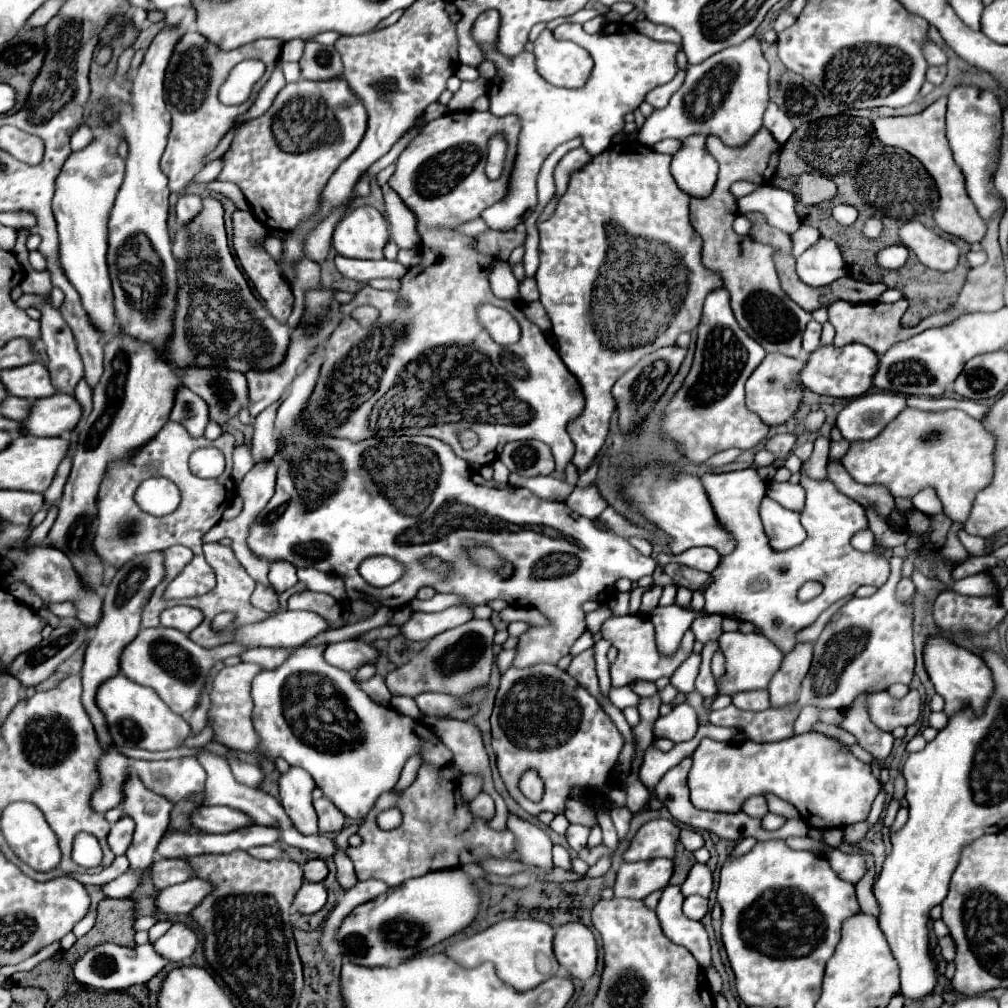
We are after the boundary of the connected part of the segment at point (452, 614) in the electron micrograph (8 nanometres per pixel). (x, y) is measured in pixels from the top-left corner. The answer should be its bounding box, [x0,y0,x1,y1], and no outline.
[399,606,471,642]

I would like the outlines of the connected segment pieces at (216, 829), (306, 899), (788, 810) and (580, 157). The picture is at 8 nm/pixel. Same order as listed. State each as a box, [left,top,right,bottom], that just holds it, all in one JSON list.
[[189,806,253,834],[295,882,327,914],[764,794,799,819],[555,148,591,196]]

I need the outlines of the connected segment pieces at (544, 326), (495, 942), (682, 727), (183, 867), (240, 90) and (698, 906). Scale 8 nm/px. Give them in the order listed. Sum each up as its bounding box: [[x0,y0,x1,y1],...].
[[523,302,551,334],[447,918,559,992],[653,704,697,744],[151,858,195,890],[219,58,264,104],[683,896,707,920]]

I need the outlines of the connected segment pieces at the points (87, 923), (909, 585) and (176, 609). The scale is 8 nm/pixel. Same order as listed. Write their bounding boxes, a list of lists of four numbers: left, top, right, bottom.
[[73,904,97,938],[897,578,915,602],[159,606,203,634]]

